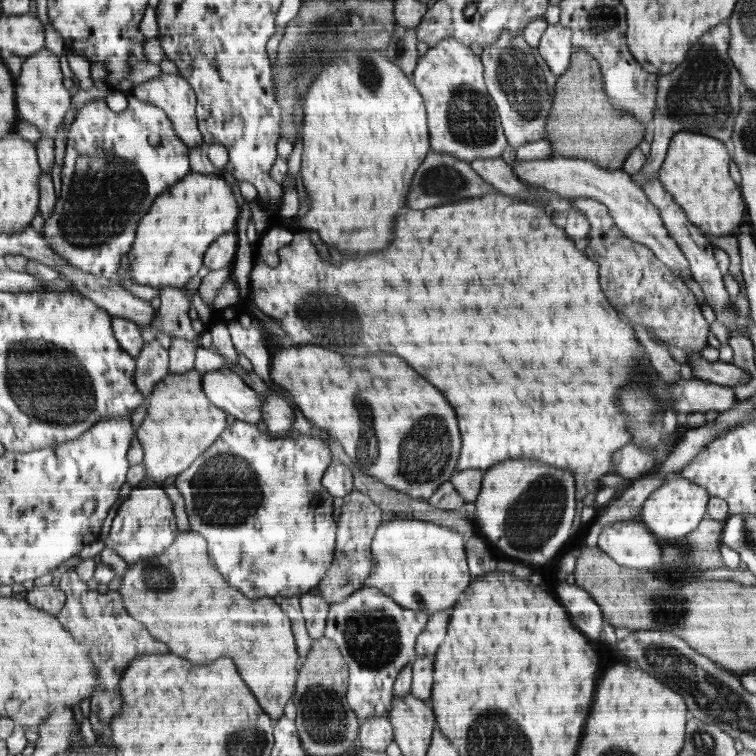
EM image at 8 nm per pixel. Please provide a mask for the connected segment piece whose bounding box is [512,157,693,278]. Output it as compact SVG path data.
M553 157L550 159L536 159L530 161L515 159L512 165L514 174L524 184L546 187L566 197L586 197L598 199L609 207L617 226L634 242L642 243L674 274L680 274L684 278L693 276L689 259L684 251L678 246L677 239L669 234L665 221L654 203L650 202L648 195L634 182L632 171L624 169L606 170L589 159L574 159L570 157Z

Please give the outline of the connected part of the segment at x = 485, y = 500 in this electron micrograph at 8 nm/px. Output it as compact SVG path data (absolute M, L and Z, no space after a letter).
M532 460L504 461L485 471L484 485L475 501L476 517L474 524L483 533L489 544L494 544L508 556L530 560L528 564L541 566L554 558L558 550L566 544L570 536L570 526L574 520L574 474L568 468L546 466Z

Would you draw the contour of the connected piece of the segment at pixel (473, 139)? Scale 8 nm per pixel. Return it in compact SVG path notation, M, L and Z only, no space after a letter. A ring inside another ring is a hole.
M446 38L417 60L414 86L425 98L435 152L446 153L470 164L474 159L498 158L508 146L497 103L482 80L482 63L474 52L454 38Z

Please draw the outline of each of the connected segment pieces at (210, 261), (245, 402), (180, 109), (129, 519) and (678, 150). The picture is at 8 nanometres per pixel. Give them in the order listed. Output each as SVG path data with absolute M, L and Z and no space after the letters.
M231 230L224 233L206 250L204 266L208 267L213 274L222 274L230 264L233 264L237 250L237 231Z
M230 368L208 371L203 375L203 388L214 406L234 416L238 422L263 426L265 414L262 398Z
M163 73L153 80L134 85L131 93L142 102L161 107L181 142L194 149L201 148L205 142L200 126L196 126L194 91L182 76Z
M163 485L154 488L135 486L116 510L110 534L103 539L104 546L115 551L128 566L165 553L178 535L172 504L169 496L164 494Z
M688 132L676 133L658 172L664 190L682 207L688 220L707 236L728 236L747 222L746 203L738 184L728 174L730 156L724 144L709 135Z

